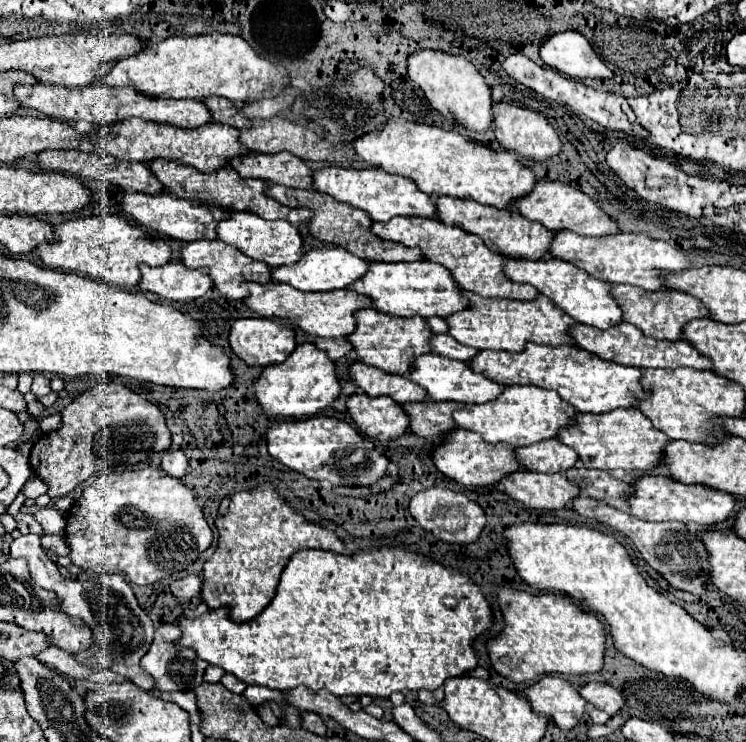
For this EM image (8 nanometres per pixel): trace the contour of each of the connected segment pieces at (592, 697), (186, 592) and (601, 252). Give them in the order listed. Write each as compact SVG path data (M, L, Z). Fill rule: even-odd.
M589 682L581 690L581 696L587 698L589 704L597 706L599 710L607 712L609 716L617 714L625 706L625 698L621 692L617 692L613 686L603 684L603 682Z
M185 576L171 582L171 592L175 598L193 598L193 596L199 596L199 590L201 590L199 576Z
M561 230L555 234L551 244L551 254L575 266L581 266L595 278L601 278L611 284L633 284L645 290L667 290L661 280L663 272L681 272L691 268L691 260L675 246L649 238L645 234L617 234L617 236L601 236L587 238L569 230Z

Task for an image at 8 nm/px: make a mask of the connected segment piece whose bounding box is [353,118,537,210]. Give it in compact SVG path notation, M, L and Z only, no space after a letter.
M389 118L389 126L385 126L385 130L357 138L353 148L361 160L383 168L389 174L411 178L425 194L471 198L499 210L509 210L509 204L515 198L523 198L537 184L535 174L521 164L515 152L495 152L479 142L467 140L457 132L415 124L401 118Z

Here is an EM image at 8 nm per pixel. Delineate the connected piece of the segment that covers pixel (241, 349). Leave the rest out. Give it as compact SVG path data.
M241 318L231 326L231 350L251 366L283 362L297 346L295 330L281 320Z

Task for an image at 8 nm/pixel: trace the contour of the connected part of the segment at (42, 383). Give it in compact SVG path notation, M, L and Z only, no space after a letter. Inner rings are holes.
M35 374L35 380L33 380L33 388L31 388L31 392L33 392L37 398L49 394L49 392L51 392L51 388L49 388L49 376Z

